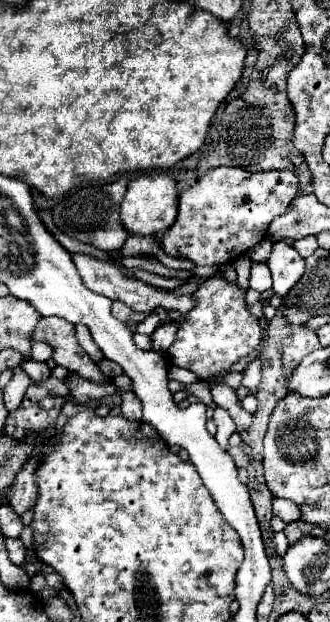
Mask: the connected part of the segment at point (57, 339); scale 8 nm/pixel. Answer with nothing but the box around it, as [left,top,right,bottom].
[33,316,105,382]

